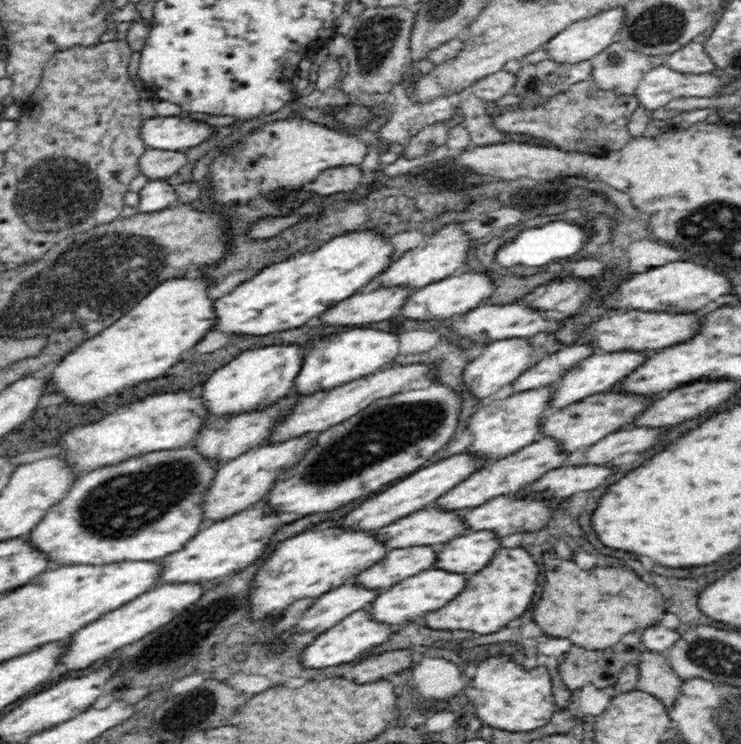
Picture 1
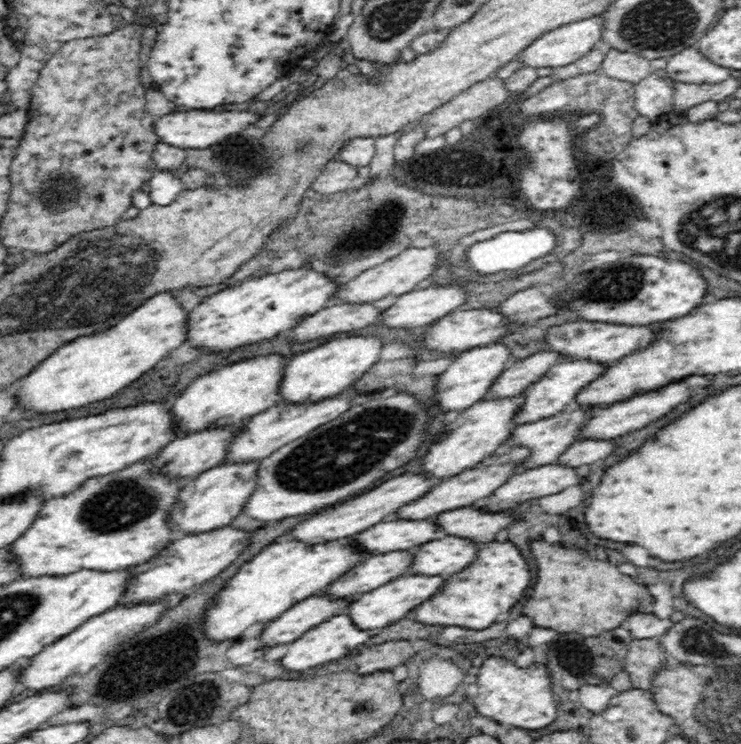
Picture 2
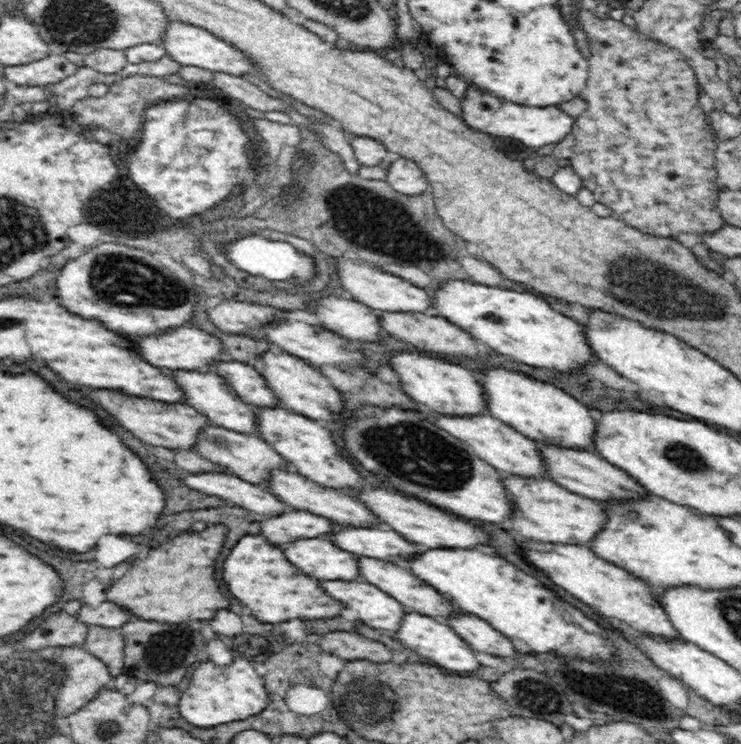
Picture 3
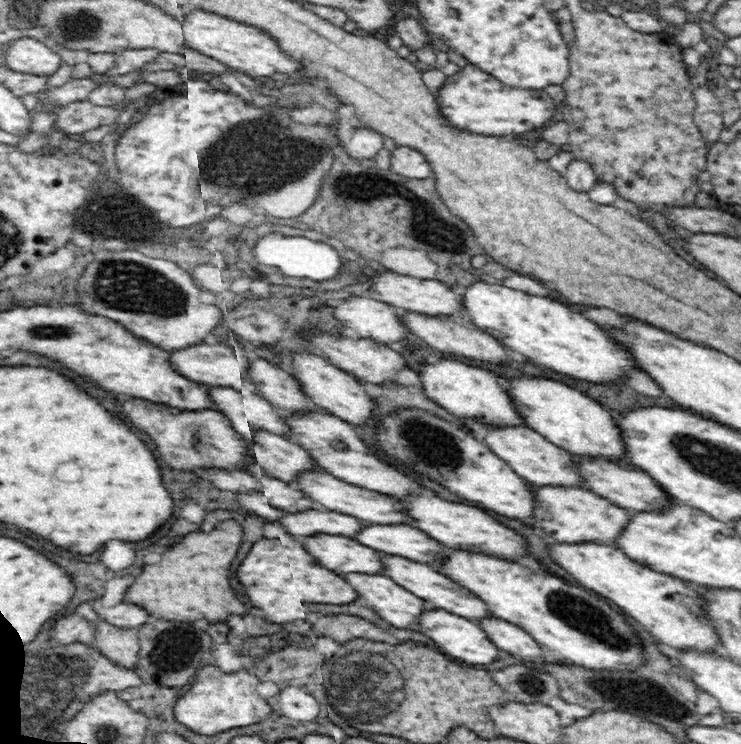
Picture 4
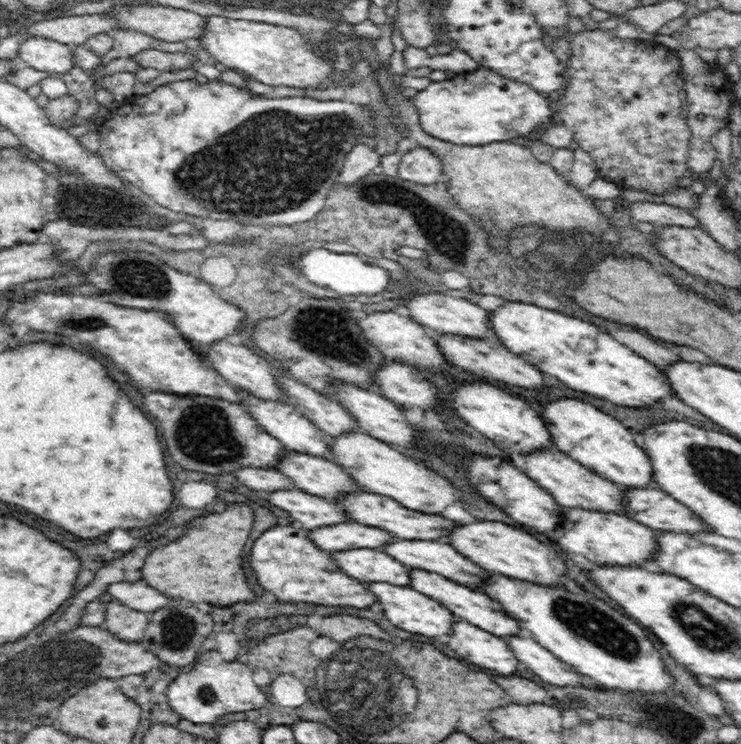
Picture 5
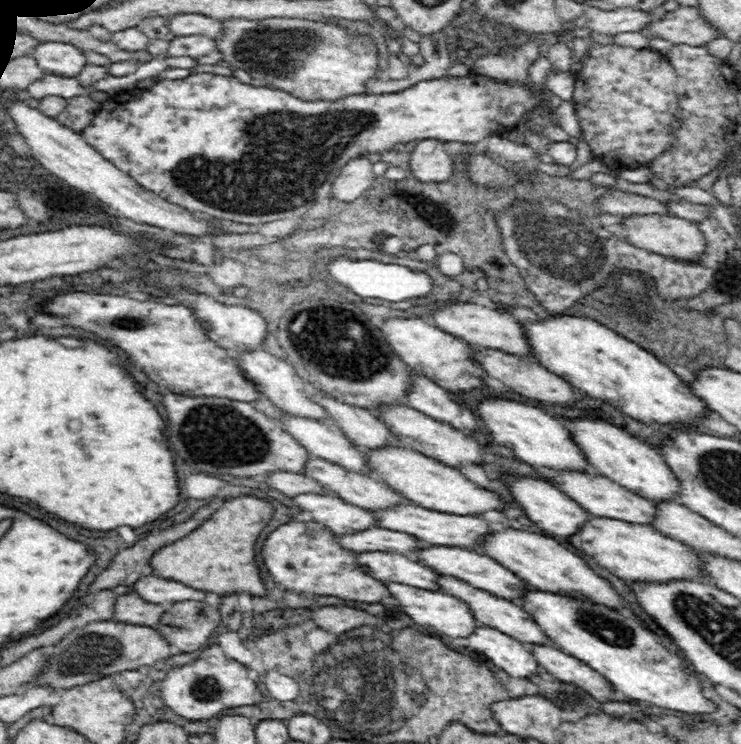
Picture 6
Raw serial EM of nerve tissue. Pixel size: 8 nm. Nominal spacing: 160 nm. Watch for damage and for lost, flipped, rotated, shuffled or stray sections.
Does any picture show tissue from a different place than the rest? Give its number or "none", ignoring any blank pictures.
none

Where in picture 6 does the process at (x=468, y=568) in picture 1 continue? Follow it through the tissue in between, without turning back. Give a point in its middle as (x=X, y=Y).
(x=387, y=567)

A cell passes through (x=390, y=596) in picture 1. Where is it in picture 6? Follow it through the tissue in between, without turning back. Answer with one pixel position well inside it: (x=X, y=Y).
(x=445, y=615)

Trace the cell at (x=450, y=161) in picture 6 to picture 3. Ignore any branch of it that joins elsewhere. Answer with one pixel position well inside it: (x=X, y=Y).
(x=406, y=177)

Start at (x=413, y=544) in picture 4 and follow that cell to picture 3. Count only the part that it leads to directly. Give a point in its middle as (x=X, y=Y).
(x=382, y=545)

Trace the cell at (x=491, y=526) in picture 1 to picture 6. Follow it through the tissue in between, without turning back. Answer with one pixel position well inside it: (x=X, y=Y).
(x=375, y=539)

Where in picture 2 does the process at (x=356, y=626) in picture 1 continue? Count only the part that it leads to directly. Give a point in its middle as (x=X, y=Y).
(x=332, y=639)

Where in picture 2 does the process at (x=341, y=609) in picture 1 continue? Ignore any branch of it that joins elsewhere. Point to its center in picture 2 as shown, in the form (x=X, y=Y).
(x=304, y=615)

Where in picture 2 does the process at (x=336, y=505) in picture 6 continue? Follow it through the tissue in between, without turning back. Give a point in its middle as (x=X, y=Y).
(x=533, y=483)

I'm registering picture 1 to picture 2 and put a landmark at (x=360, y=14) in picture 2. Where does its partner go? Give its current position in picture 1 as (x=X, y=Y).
(x=360, y=14)

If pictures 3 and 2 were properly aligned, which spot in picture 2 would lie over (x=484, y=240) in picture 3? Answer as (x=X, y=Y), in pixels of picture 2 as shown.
(x=256, y=240)

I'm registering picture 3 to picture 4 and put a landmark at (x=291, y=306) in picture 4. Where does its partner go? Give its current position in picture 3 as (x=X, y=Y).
(x=293, y=315)

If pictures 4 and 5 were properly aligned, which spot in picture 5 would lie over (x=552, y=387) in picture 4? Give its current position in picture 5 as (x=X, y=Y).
(x=554, y=396)

